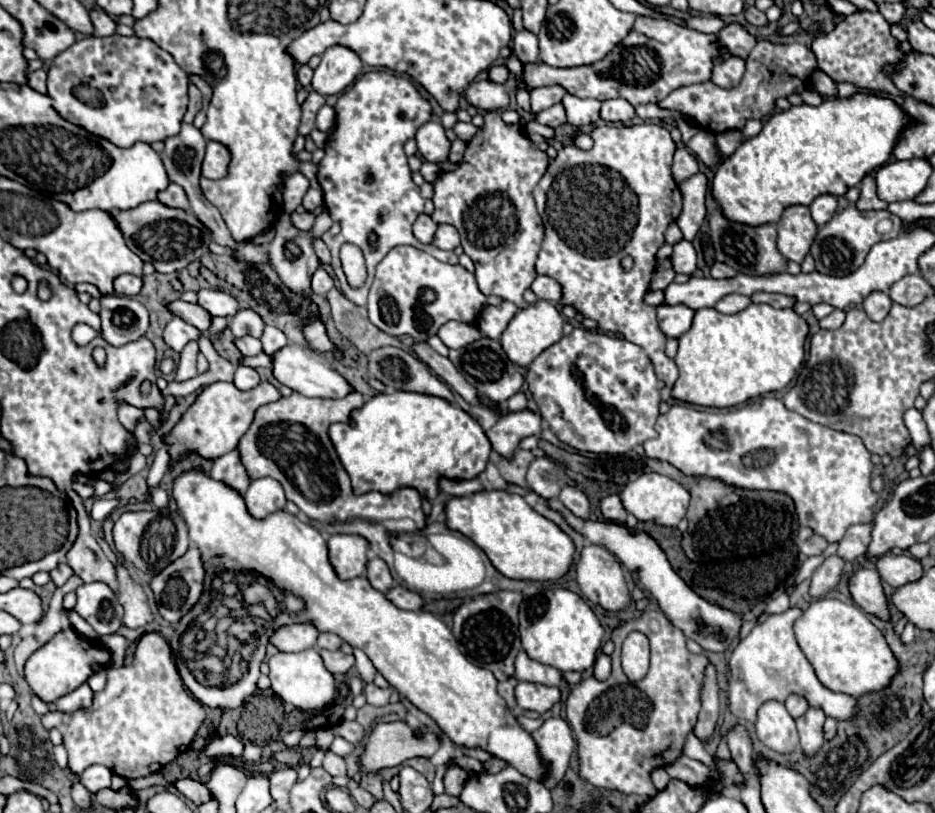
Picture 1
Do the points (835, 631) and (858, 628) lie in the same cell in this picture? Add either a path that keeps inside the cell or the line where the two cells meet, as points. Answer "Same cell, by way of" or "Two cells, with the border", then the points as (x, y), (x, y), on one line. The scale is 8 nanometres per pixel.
Same cell, by way of (847, 631)

